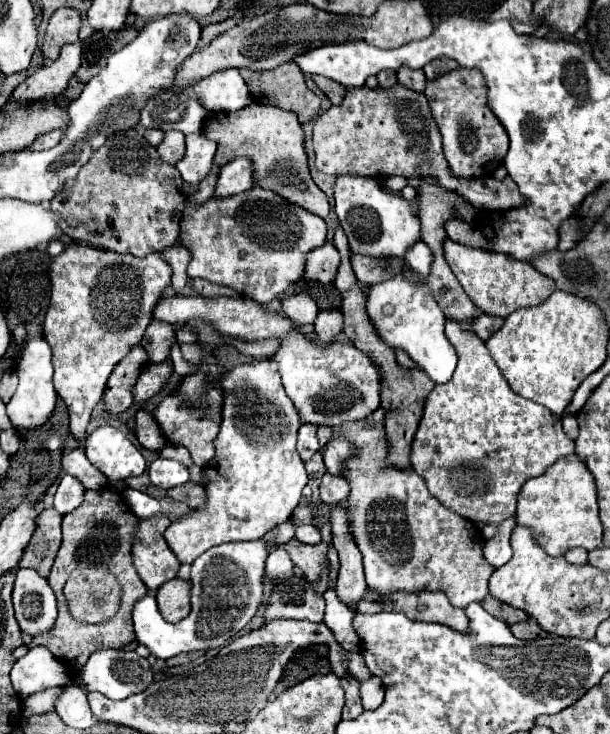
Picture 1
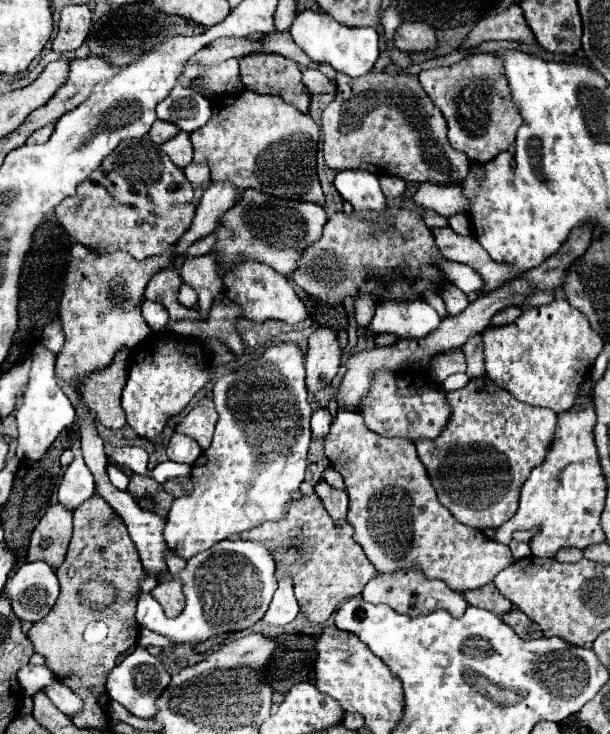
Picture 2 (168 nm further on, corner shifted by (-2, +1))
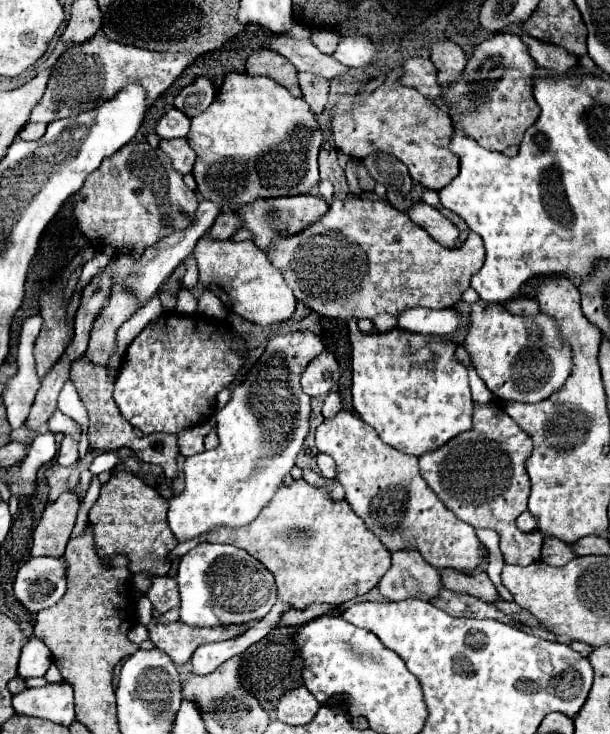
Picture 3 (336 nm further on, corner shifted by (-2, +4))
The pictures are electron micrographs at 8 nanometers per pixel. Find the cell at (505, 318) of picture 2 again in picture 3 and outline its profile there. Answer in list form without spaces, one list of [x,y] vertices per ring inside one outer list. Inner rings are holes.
[[[520,297],[520,299],[512,299],[506,303],[506,309],[514,315],[536,315],[540,313],[538,303],[530,297]]]

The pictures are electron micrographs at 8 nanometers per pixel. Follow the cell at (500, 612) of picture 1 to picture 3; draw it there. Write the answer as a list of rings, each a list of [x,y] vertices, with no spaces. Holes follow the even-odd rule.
[[[442,569],[440,571],[442,585],[446,589],[452,589],[456,593],[468,593],[474,595],[486,603],[494,603],[498,599],[496,587],[490,581],[490,577],[484,571],[472,571],[472,573],[460,573],[454,569]]]

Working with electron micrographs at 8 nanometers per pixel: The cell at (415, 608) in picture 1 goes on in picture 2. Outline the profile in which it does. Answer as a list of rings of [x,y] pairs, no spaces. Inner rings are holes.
[[[410,570],[410,572],[394,572],[394,574],[378,574],[376,578],[372,578],[364,592],[362,592],[364,602],[370,604],[386,604],[392,610],[396,610],[398,614],[404,616],[424,616],[436,610],[446,610],[448,614],[452,614],[454,618],[460,618],[468,604],[464,600],[462,594],[456,594],[454,590],[450,590],[442,580],[428,580],[420,574],[420,570]]]

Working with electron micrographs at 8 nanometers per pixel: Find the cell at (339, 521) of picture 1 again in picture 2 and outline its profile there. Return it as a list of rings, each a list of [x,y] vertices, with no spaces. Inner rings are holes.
[[[320,482],[316,488],[316,494],[320,496],[326,512],[332,516],[336,526],[340,526],[346,520],[346,510],[348,510],[348,494],[340,490],[332,490],[326,482]]]

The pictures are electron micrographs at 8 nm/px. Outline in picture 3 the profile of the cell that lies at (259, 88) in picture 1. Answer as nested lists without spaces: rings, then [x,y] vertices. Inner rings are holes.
[[[262,49],[262,51],[252,53],[246,61],[246,71],[250,75],[266,75],[274,79],[276,83],[280,83],[282,87],[286,87],[292,95],[296,97],[302,95],[298,87],[298,79],[296,79],[296,73],[298,73],[296,67],[276,51]]]

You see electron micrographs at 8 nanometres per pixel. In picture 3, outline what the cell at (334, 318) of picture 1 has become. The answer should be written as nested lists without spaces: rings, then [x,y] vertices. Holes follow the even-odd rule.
[[[324,351],[324,355],[318,355],[302,373],[300,385],[302,391],[310,397],[328,395],[332,387],[340,379],[340,367],[330,351]]]

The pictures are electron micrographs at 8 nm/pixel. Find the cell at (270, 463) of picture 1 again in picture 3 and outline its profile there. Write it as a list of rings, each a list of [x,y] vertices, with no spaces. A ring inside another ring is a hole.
[[[294,331],[288,335],[276,335],[268,341],[266,351],[258,363],[250,369],[246,381],[232,389],[232,401],[216,411],[216,425],[220,445],[214,451],[204,451],[200,455],[188,457],[184,463],[186,487],[180,495],[170,501],[168,523],[178,541],[194,539],[214,527],[242,527],[252,523],[262,507],[268,505],[268,499],[276,493],[276,487],[284,483],[284,477],[296,465],[296,455],[304,445],[308,435],[308,417],[310,417],[310,397],[300,389],[300,375],[306,365],[326,347],[318,335],[312,331]]]

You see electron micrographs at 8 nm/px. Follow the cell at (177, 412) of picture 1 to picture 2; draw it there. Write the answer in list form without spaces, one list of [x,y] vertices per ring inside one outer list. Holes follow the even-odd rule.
[[[204,396],[186,416],[180,418],[180,422],[176,424],[176,432],[194,438],[200,444],[200,448],[206,450],[212,442],[216,422],[218,422],[218,414],[214,410],[214,402],[212,398]]]

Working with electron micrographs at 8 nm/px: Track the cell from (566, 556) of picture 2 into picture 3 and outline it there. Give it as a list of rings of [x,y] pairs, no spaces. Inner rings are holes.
[[[556,537],[544,539],[544,545],[542,545],[542,559],[544,559],[544,563],[560,567],[560,565],[568,563],[572,557],[574,557],[574,551],[570,549],[568,543],[564,543],[564,541],[556,539]]]

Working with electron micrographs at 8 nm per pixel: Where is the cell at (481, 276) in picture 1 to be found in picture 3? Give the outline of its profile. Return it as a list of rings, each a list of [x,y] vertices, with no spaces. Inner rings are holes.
[[[416,203],[412,209],[406,211],[406,215],[412,219],[414,225],[428,231],[440,245],[444,247],[458,247],[458,229],[452,221],[448,221],[444,215],[440,215],[438,209],[430,207],[428,203]]]

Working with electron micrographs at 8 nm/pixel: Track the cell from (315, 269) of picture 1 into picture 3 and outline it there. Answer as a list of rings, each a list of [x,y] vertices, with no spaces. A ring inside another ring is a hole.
[[[336,199],[328,213],[322,215],[316,223],[310,223],[308,227],[304,227],[302,231],[298,231],[296,235],[278,235],[272,243],[270,243],[270,249],[268,249],[268,259],[272,261],[272,265],[276,269],[280,269],[280,273],[284,275],[288,287],[294,291],[296,299],[300,303],[304,303],[308,309],[316,311],[318,315],[322,317],[330,317],[330,319],[340,319],[340,321],[350,321],[350,319],[372,319],[374,323],[374,329],[380,331],[380,333],[386,333],[390,329],[396,327],[398,323],[398,315],[400,311],[406,311],[410,307],[416,307],[416,305],[428,305],[430,309],[448,309],[452,305],[456,305],[460,299],[462,299],[462,293],[470,287],[470,279],[474,273],[480,271],[482,263],[484,263],[484,245],[482,245],[482,239],[480,237],[474,237],[474,239],[466,239],[466,243],[460,247],[460,249],[448,249],[448,247],[442,247],[438,241],[434,241],[422,227],[416,227],[406,213],[394,209],[390,203],[384,203],[384,201],[372,201],[372,199]]]

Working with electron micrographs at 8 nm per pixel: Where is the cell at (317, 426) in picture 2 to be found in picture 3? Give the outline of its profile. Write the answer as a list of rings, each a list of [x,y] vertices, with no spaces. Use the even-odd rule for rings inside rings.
[[[336,391],[328,393],[328,395],[326,395],[326,399],[324,399],[324,405],[322,405],[322,415],[324,415],[324,419],[328,419],[328,417],[336,415],[340,409],[342,409],[340,395],[338,395]]]

